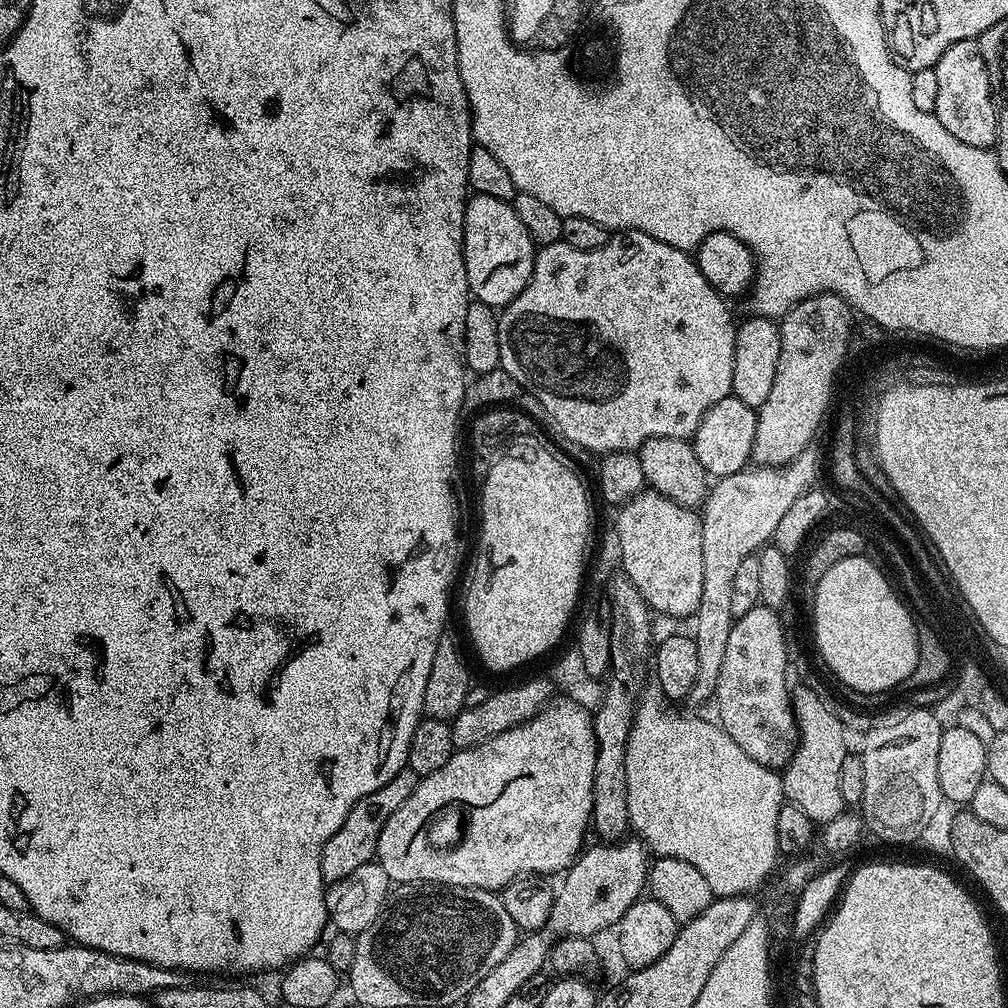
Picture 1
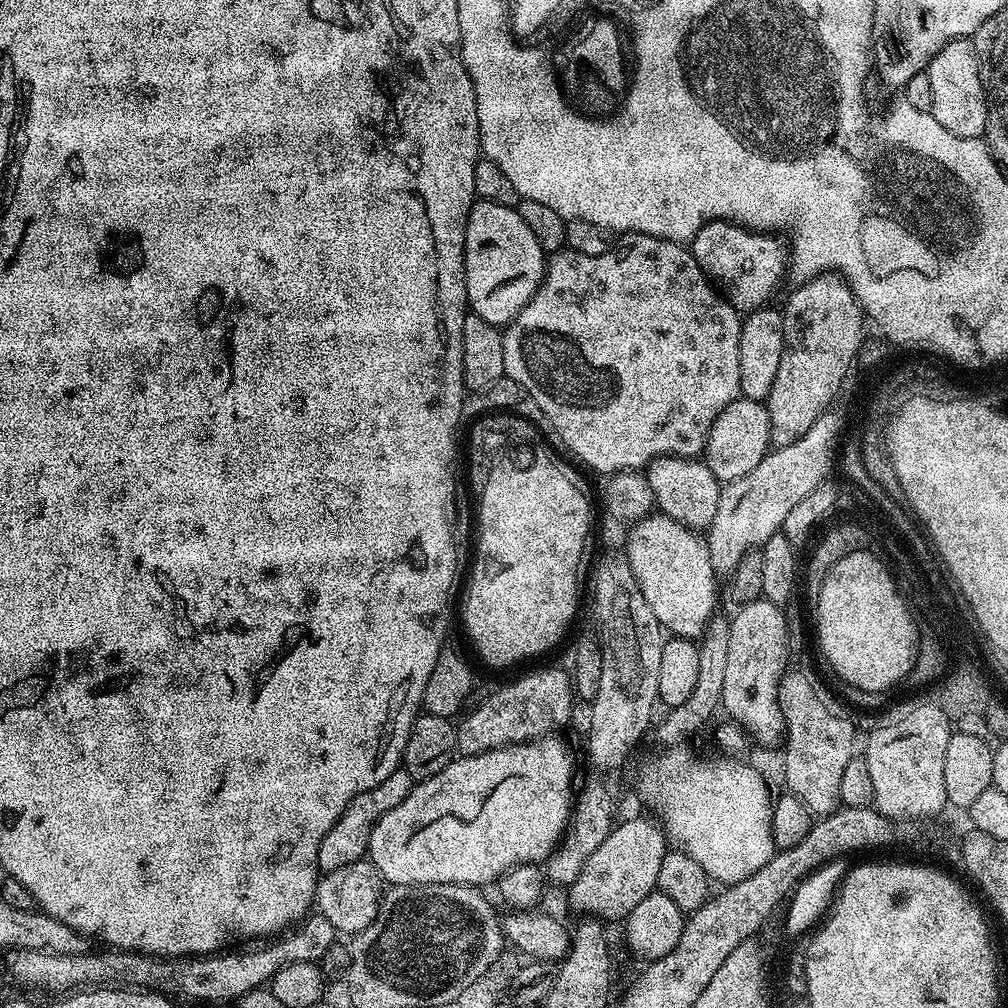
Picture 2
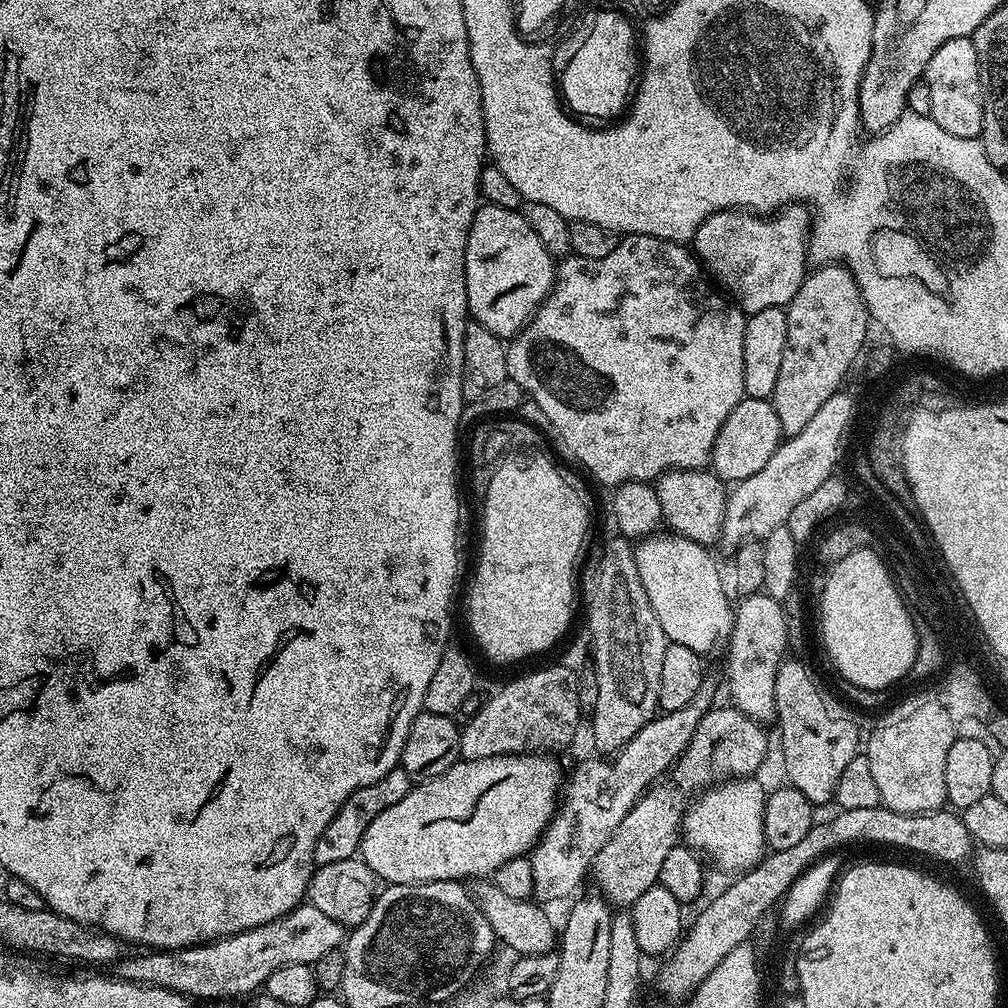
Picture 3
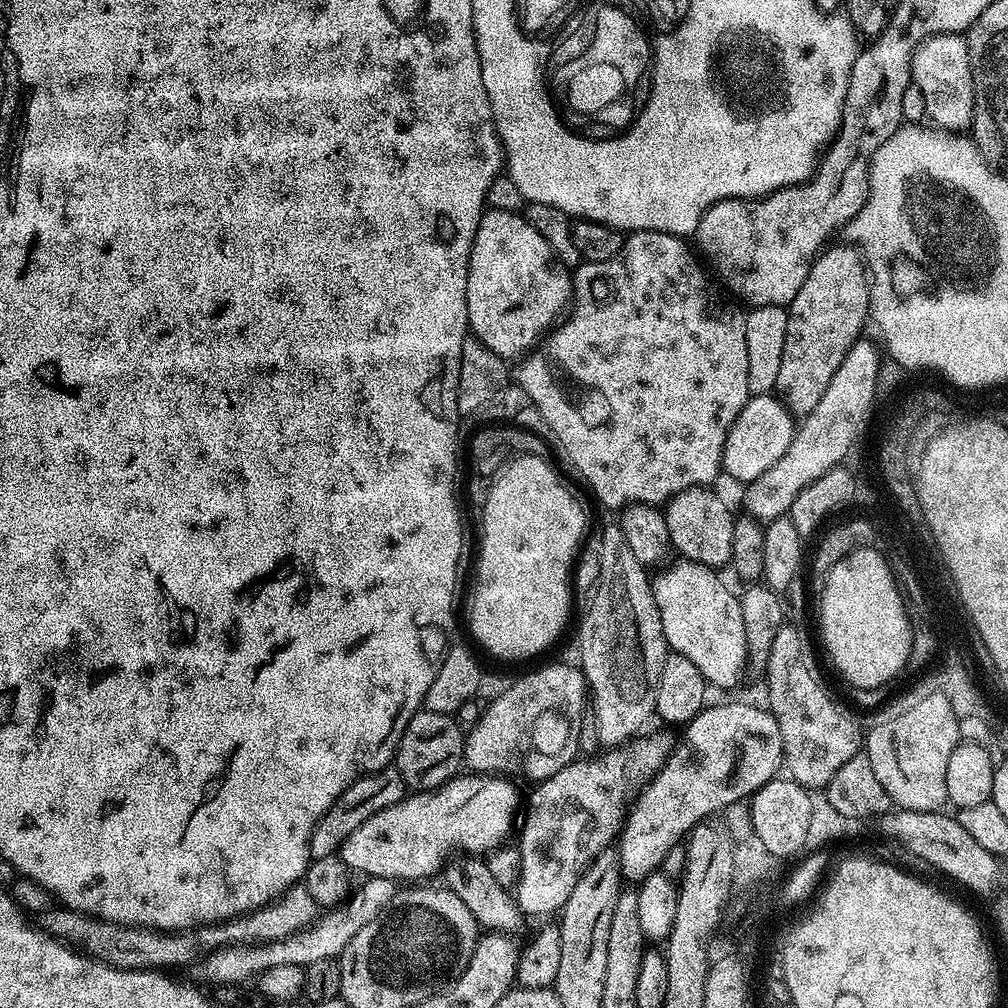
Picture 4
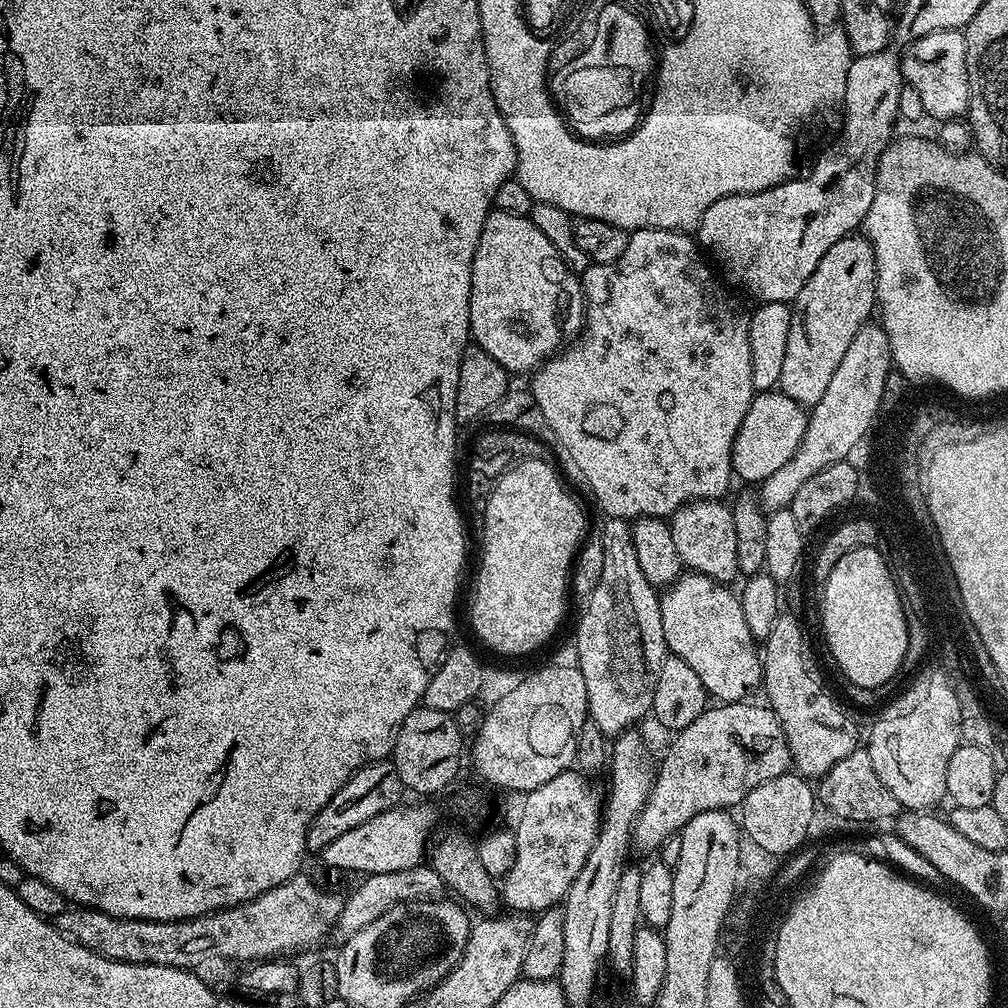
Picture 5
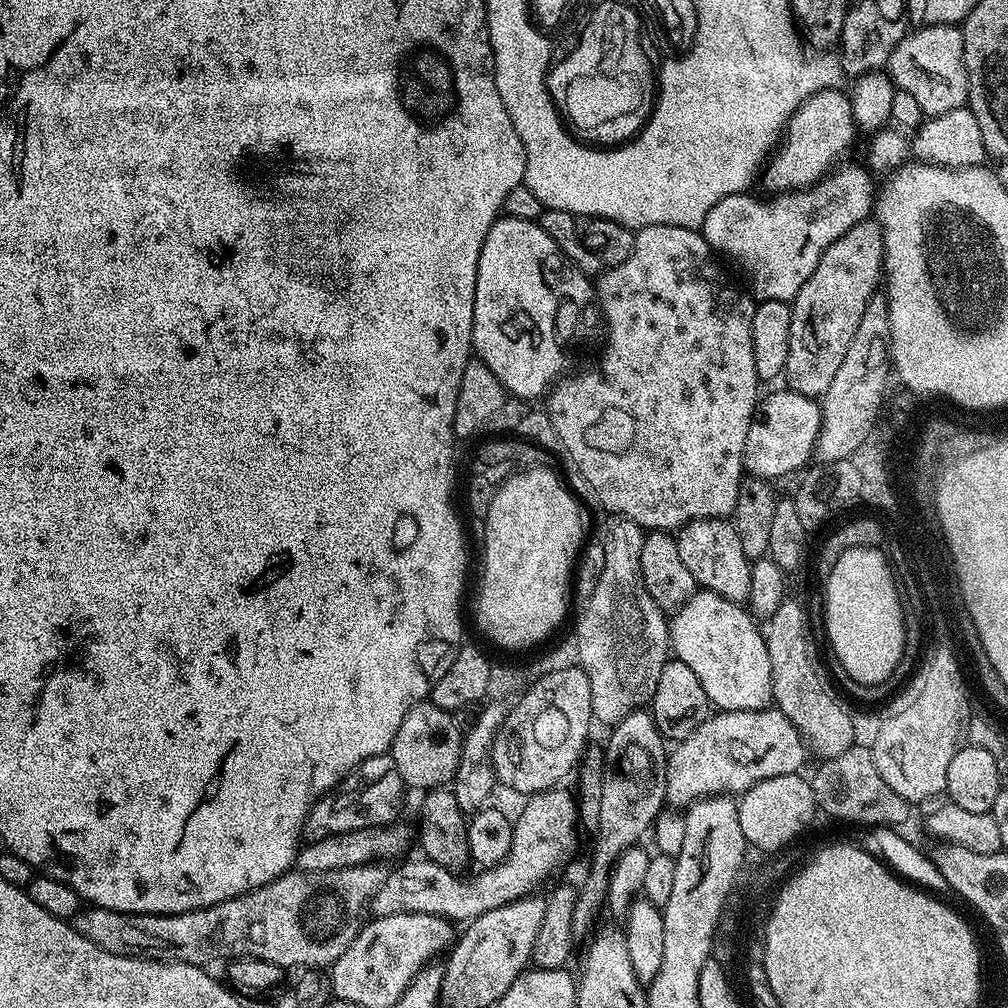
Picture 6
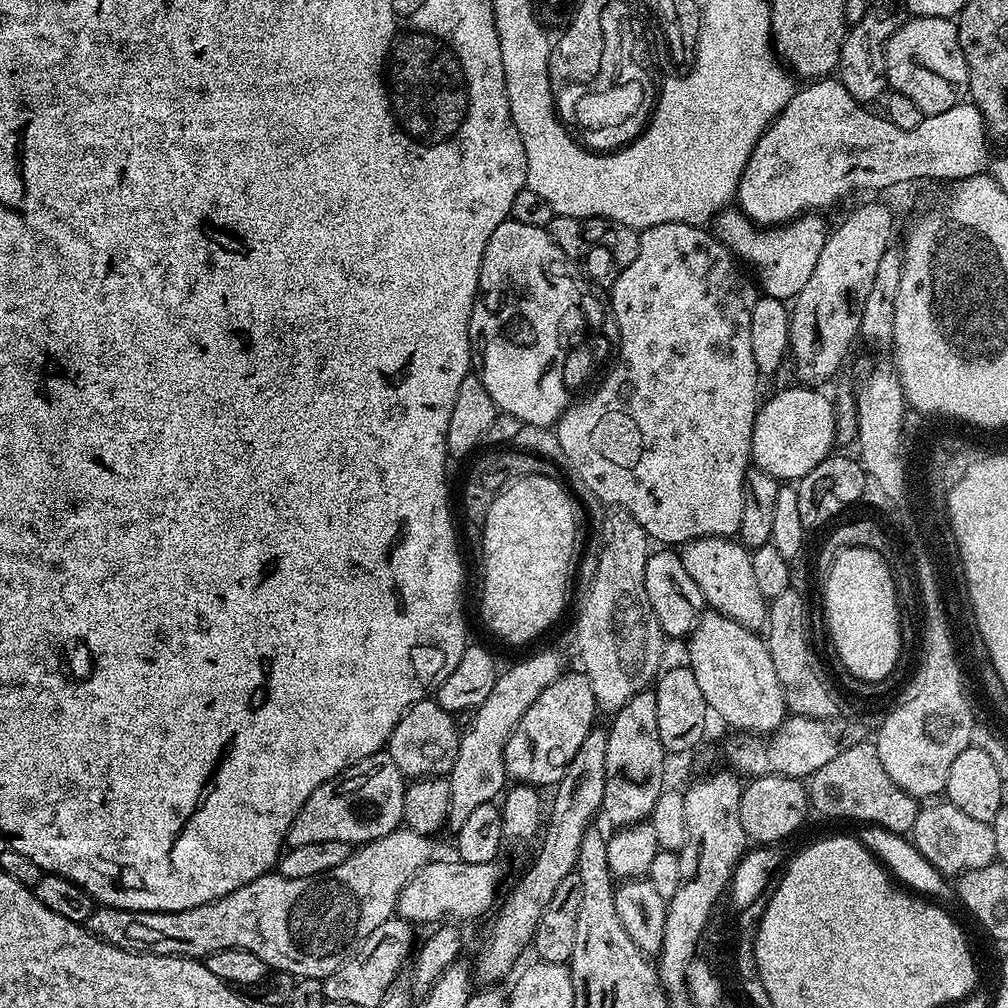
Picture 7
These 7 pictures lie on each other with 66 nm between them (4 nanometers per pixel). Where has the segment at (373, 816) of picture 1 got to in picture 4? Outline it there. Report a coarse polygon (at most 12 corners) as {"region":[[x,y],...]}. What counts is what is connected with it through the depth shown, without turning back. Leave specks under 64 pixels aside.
{"region":[[394,766],[354,782],[314,826],[312,860],[405,795]]}

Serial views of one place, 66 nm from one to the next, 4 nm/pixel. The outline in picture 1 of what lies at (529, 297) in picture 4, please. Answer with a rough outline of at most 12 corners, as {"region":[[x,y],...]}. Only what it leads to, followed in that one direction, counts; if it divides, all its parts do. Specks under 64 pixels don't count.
{"region":[[469,195],[469,293],[497,310],[537,251],[509,201]]}

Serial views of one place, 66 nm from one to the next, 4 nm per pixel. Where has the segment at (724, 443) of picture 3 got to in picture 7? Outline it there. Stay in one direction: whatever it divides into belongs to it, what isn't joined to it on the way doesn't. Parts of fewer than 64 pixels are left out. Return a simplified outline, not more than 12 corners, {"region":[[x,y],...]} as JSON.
{"region":[[812,386],[756,410],[751,463],[799,482],[833,455],[836,409]]}

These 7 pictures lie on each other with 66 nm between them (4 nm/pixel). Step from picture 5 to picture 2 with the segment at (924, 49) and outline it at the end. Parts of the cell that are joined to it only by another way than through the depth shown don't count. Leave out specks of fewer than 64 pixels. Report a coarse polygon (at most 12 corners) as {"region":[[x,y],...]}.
{"region":[[952,40],[926,69],[931,114],[950,134],[988,125],[982,60]]}

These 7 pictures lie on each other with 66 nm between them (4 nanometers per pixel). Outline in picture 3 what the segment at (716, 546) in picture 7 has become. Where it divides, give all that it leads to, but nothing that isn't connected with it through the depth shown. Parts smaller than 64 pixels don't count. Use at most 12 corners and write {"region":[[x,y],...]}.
{"region":[[674,468],[655,481],[663,523],[712,546],[726,484],[715,472]]}

